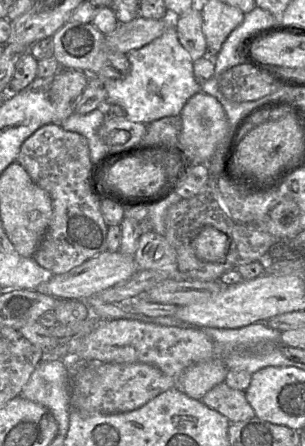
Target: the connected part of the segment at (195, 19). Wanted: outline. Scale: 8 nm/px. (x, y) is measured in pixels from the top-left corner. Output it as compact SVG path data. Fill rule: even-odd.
M197 5L177 18L177 36L193 62L207 56L207 44L202 30L202 15Z

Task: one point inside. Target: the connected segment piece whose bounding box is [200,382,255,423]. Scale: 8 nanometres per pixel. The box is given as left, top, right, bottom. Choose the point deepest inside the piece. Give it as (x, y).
(232, 404)

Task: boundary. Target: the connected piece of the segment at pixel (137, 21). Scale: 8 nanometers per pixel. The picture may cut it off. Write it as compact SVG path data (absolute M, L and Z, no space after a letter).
M138 15L130 22L120 23L112 33L105 36L105 40L109 49L127 54L151 43L164 31L164 20L146 19Z

